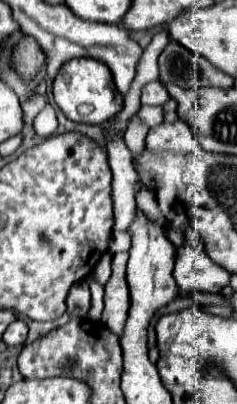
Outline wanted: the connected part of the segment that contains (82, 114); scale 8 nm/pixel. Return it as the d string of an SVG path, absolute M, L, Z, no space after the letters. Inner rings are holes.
M74 58L68 60L56 74L52 82L52 94L54 102L60 106L66 118L74 122L84 122L84 124L104 124L122 108L122 96L118 94L110 70L106 64L94 60L94 58Z

